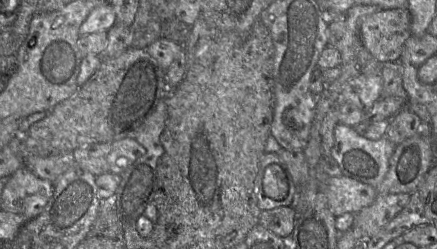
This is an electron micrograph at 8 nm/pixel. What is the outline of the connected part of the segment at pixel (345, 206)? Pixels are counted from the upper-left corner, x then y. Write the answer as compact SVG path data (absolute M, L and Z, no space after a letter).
M343 175L328 179L328 206L336 217L345 213L357 214L362 209L371 205L376 197L377 187Z

